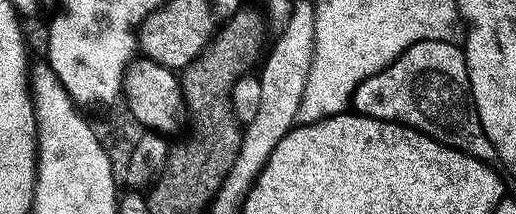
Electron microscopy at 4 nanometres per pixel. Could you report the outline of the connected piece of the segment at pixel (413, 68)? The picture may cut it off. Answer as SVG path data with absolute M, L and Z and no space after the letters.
M421 42L413 46L357 89L353 108L360 116L416 128L445 146L468 152L491 168L500 167L499 155L481 126L471 93L467 53L458 43Z

